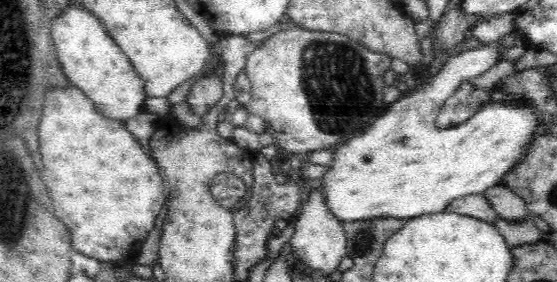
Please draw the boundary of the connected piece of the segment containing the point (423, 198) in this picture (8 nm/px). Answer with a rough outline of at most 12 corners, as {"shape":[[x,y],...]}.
{"shape":[[453,55],[337,148],[320,187],[342,222],[412,219],[502,183],[536,108],[435,118],[502,61]]}

